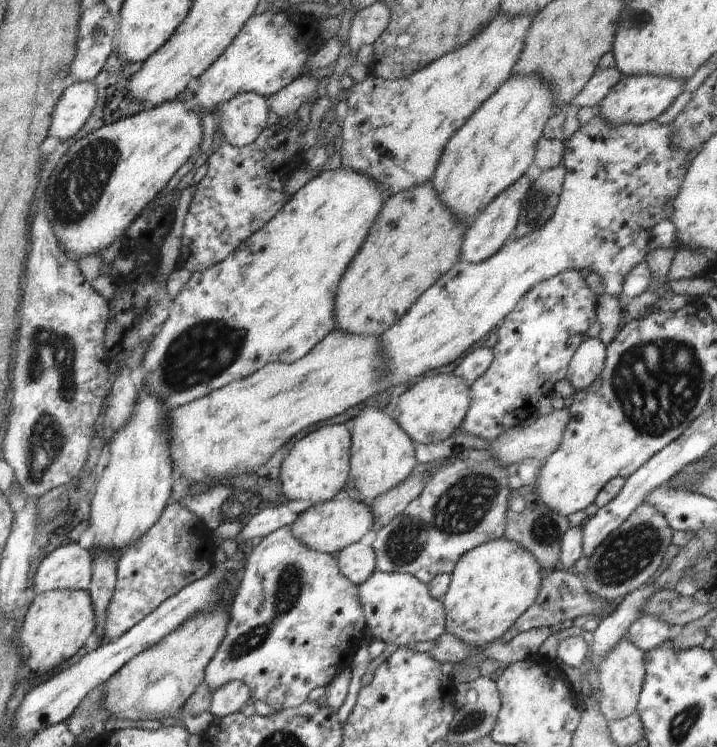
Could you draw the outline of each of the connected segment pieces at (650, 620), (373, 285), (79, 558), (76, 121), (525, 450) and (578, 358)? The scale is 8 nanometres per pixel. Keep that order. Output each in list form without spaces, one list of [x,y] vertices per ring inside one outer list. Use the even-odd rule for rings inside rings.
[[[644,614],[628,628],[625,638],[628,638],[636,648],[650,652],[660,644],[670,641],[672,625],[664,620],[658,620],[650,614]]]
[[[431,182],[389,196],[335,292],[334,330],[379,337],[459,260],[467,226],[440,202]]]
[[[67,540],[42,559],[31,580],[34,594],[62,590],[85,591],[93,573],[92,552]]]
[[[76,81],[59,98],[52,113],[49,136],[68,140],[90,118],[97,101],[98,87],[94,81]]]
[[[568,405],[562,409],[553,409],[551,414],[540,416],[534,424],[523,427],[522,424],[507,428],[499,437],[496,437],[492,442],[492,454],[504,465],[508,466],[524,459],[544,460],[548,459],[550,454],[554,454],[554,450],[562,443],[562,434],[564,428],[570,422],[570,409]]]
[[[590,338],[576,348],[567,369],[567,379],[576,391],[585,390],[600,376],[606,361],[606,346]]]

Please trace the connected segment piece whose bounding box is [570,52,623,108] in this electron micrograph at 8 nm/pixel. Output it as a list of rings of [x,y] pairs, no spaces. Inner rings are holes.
[[[611,52],[603,54],[595,73],[581,90],[581,93],[571,102],[570,107],[590,106],[592,108],[592,106],[598,105],[622,76],[623,74],[616,68],[614,55]]]

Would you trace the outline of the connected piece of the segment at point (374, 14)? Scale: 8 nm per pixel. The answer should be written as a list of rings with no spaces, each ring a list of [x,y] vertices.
[[[378,1],[356,12],[349,33],[349,48],[356,56],[362,45],[372,45],[389,23],[388,4]]]

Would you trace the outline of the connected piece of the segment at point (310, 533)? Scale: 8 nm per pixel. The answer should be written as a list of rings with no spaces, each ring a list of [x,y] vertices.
[[[349,496],[342,500],[314,503],[293,520],[290,528],[293,537],[308,549],[335,555],[344,547],[360,541],[364,534],[374,528],[374,522],[369,503],[355,501]]]

